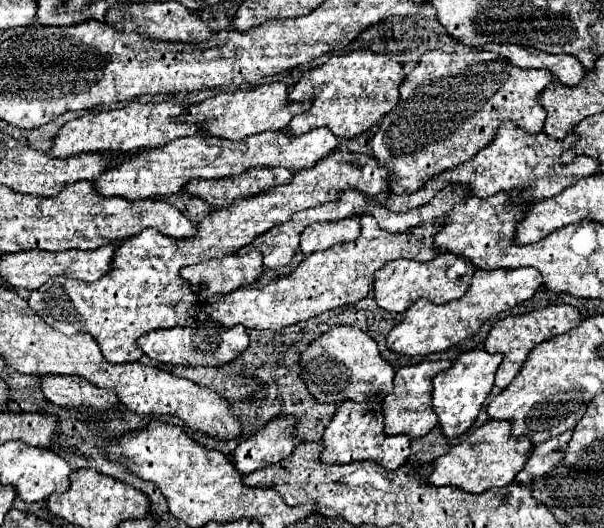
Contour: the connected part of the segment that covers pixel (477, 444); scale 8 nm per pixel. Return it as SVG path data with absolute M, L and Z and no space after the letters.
M487 420L461 444L453 446L447 454L433 460L433 470L427 482L433 486L455 486L471 494L479 494L495 486L507 486L525 466L531 448L533 446L527 442L527 438L511 436L511 424L507 420Z

